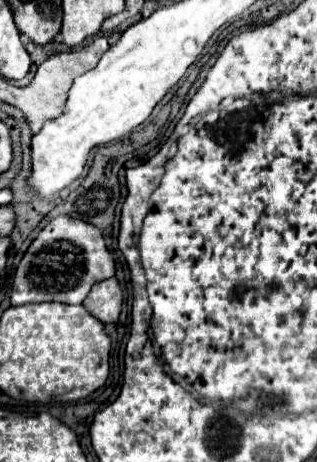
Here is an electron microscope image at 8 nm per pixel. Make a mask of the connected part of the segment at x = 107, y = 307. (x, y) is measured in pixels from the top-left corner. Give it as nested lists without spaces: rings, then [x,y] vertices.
[[[112,277],[108,281],[100,281],[100,285],[92,287],[92,293],[84,299],[84,307],[102,323],[116,323],[122,307],[122,289],[118,281]]]

